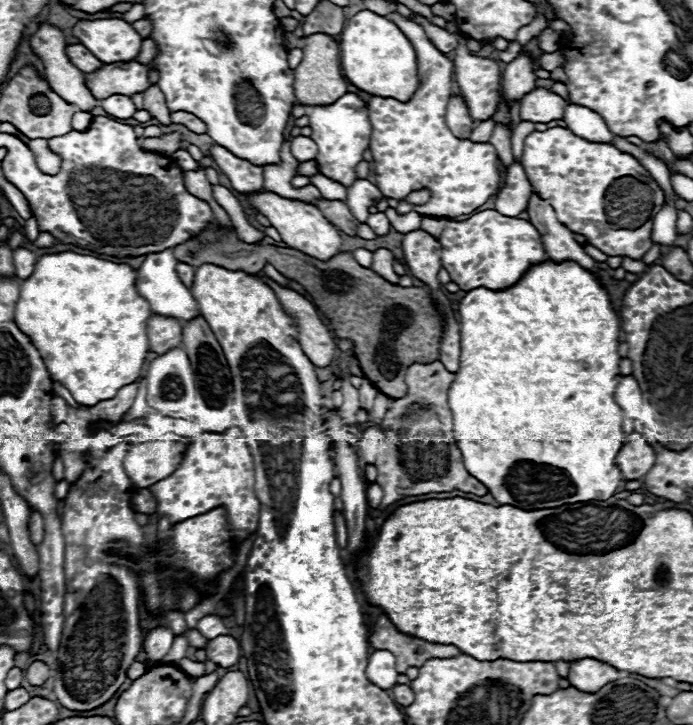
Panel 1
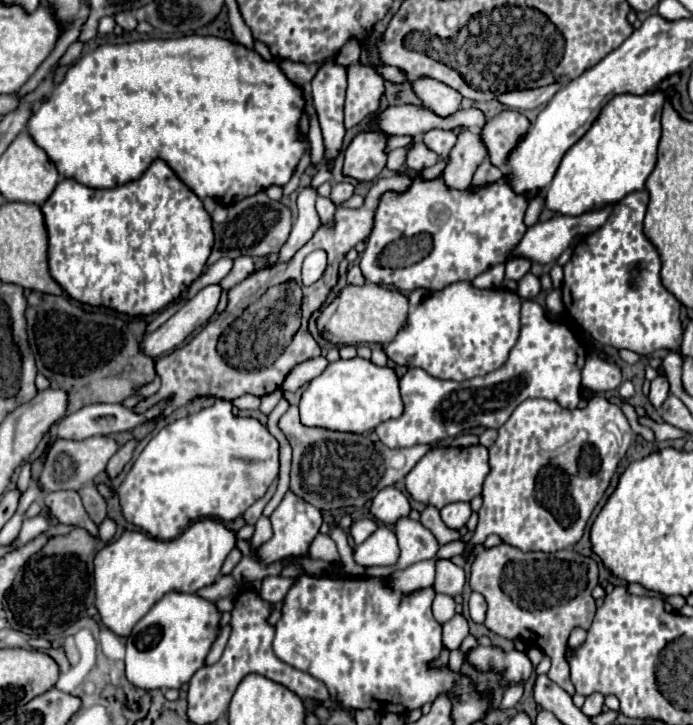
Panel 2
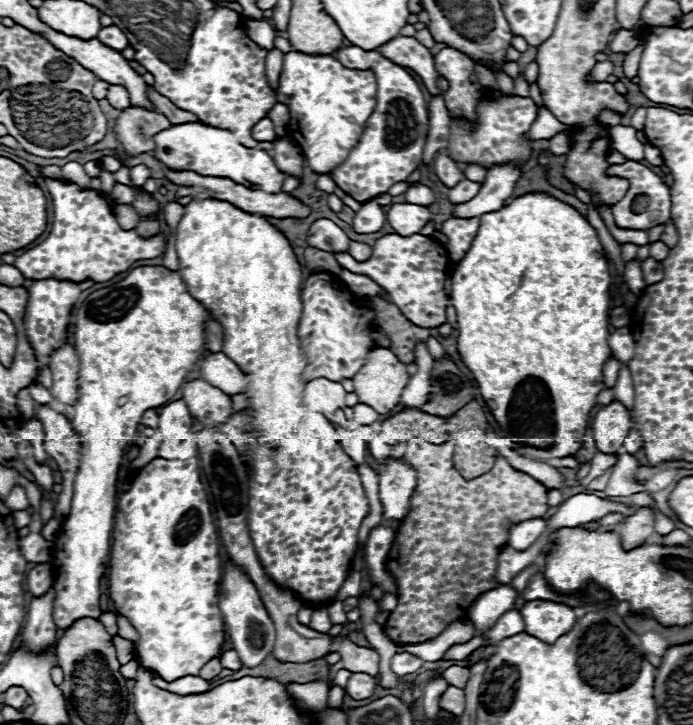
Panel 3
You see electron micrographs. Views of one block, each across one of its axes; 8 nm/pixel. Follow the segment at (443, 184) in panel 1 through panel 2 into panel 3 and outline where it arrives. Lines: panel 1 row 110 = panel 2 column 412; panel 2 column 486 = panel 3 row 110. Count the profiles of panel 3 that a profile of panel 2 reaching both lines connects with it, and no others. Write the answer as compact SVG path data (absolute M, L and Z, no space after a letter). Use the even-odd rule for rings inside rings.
M350 44L336 50L334 58L342 66L356 70L372 70L376 74L376 108L366 120L360 140L350 150L348 158L326 174L334 180L338 188L342 188L354 200L366 202L374 196L388 192L388 188L396 182L406 180L422 164L422 152L428 134L426 100L418 82L412 80L406 68L382 58L376 50L360 50L358 46Z

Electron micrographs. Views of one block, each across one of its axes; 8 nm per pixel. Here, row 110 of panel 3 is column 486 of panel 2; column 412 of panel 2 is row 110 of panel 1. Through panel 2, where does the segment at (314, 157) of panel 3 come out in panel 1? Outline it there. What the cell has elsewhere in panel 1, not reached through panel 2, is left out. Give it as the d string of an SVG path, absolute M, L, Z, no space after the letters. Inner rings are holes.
M346 92L334 104L312 106L308 112L308 120L310 120L308 126L312 128L312 140L318 146L318 154L316 154L318 172L332 178L334 182L350 186L354 180L358 180L354 168L362 160L362 154L368 148L372 136L372 124L368 118L366 104L356 94Z

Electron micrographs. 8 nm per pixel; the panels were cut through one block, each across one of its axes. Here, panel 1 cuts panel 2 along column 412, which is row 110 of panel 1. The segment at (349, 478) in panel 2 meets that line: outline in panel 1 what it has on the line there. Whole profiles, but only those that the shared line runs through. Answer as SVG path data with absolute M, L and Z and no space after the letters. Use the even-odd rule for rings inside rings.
M450 98L448 108L446 108L446 126L448 130L460 138L460 140L468 140L470 132L474 130L474 122L468 118L468 108L464 106L462 98Z

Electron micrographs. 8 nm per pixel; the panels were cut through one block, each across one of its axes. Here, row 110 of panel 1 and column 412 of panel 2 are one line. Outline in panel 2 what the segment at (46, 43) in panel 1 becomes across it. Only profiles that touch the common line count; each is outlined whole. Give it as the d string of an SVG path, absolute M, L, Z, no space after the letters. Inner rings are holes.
M416 78L412 82L412 90L422 98L422 102L438 116L446 118L462 108L462 96L448 88L446 84L440 84L432 78Z

